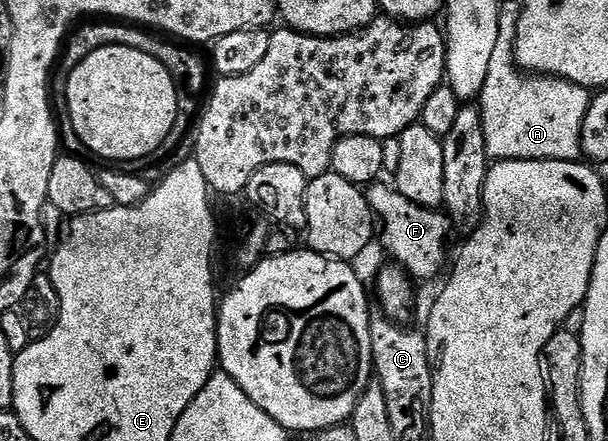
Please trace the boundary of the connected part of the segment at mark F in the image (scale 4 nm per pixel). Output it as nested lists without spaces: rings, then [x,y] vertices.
[[[383,181],[369,184],[368,198],[375,216],[386,226],[386,247],[399,266],[406,268],[415,280],[430,279],[438,275],[447,266],[446,238],[452,232],[451,224],[441,210],[421,207],[416,201],[408,201],[393,186]]]

